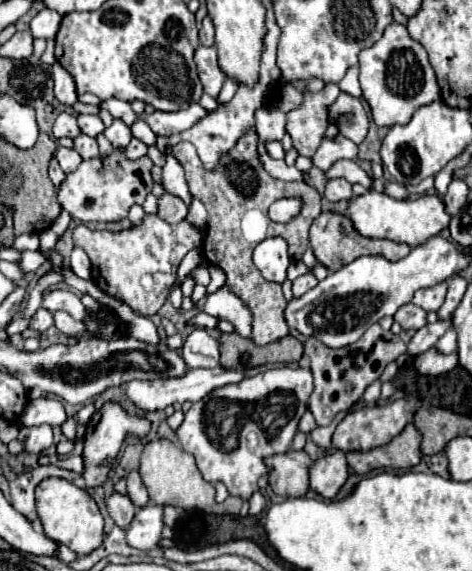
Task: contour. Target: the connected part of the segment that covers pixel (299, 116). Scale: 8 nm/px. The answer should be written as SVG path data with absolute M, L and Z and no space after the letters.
M327 83L317 93L317 97L303 95L301 105L285 115L287 117L285 129L291 135L293 145L299 151L299 155L305 155L305 157L315 155L319 143L323 141L325 129L329 125L327 109L337 99L339 91L341 89L337 83Z

